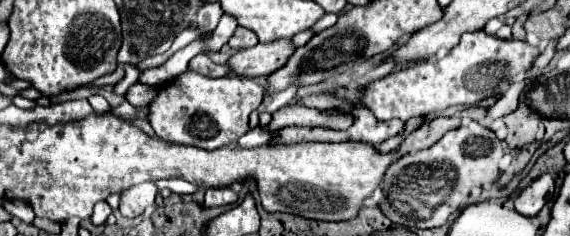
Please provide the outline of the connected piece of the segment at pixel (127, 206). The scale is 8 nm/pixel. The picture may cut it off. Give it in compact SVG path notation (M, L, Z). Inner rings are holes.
M143 182L143 184L127 188L125 192L121 192L119 212L125 218L137 218L137 216L141 216L149 206L155 206L157 192L159 190L157 190L157 186L153 182Z

